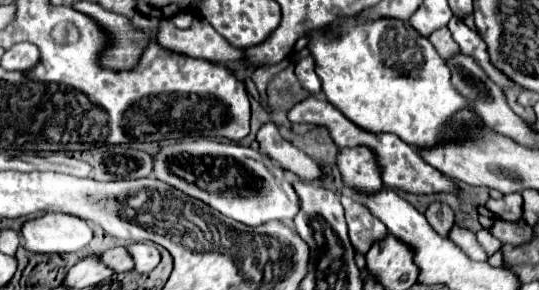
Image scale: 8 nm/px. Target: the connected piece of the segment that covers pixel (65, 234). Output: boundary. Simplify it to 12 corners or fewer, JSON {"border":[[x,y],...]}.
{"border":[[53,212],[25,222],[31,252],[79,252],[93,228]]}

